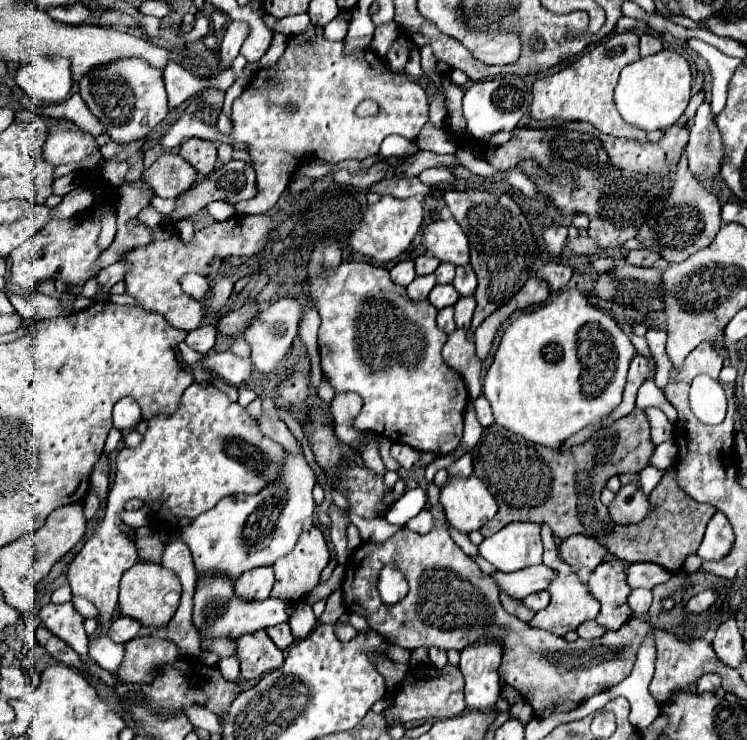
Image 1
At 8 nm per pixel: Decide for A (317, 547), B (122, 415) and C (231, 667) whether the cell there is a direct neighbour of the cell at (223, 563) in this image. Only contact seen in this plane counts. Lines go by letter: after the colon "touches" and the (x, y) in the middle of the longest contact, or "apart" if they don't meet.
A: touches (291, 549)
B: apart
C: apart

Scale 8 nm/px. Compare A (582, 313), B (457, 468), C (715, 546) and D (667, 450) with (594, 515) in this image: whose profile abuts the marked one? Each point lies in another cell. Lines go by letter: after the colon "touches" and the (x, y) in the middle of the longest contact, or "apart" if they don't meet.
A: touches (525, 437)
B: touches (472, 462)
C: touches (705, 530)
D: touches (651, 455)

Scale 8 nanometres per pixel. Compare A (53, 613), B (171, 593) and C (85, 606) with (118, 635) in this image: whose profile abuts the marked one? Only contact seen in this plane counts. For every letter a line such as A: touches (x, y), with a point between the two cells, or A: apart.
A: apart
B: touches (134, 619)
C: apart

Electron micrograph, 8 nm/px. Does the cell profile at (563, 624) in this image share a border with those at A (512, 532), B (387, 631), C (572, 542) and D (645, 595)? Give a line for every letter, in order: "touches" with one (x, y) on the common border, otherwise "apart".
A: touches (542, 544)
B: touches (545, 630)
C: touches (564, 560)
D: apart

